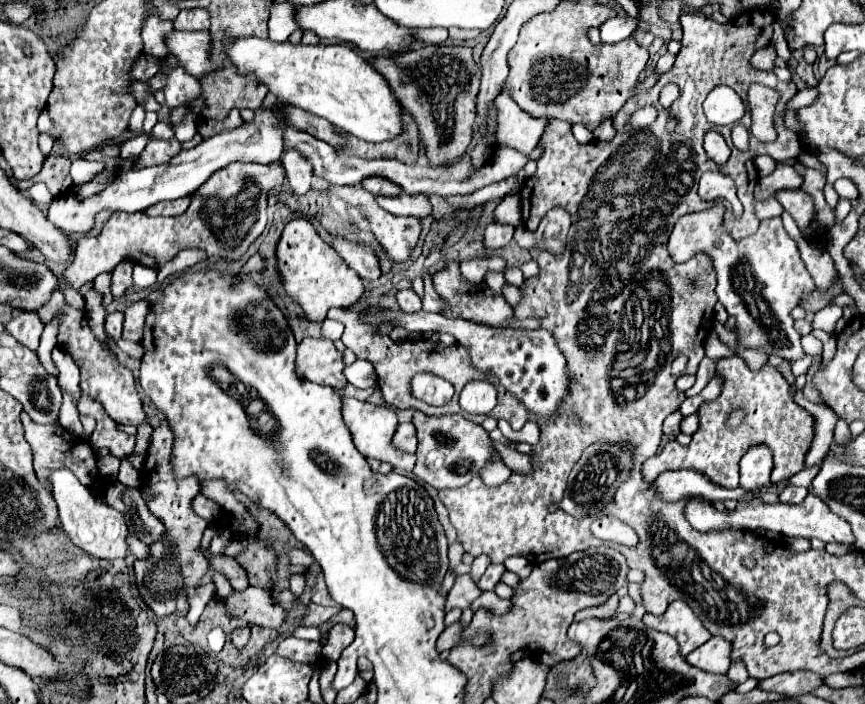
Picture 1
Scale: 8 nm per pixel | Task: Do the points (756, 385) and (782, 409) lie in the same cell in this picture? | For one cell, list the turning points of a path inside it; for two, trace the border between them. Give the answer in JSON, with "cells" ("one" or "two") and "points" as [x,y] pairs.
{"cells":"one","points":[[768,400]]}

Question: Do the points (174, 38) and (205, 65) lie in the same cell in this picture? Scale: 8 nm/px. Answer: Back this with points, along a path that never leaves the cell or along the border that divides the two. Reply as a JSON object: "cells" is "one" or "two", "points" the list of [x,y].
{"cells":"one","points":[[187,55]]}

